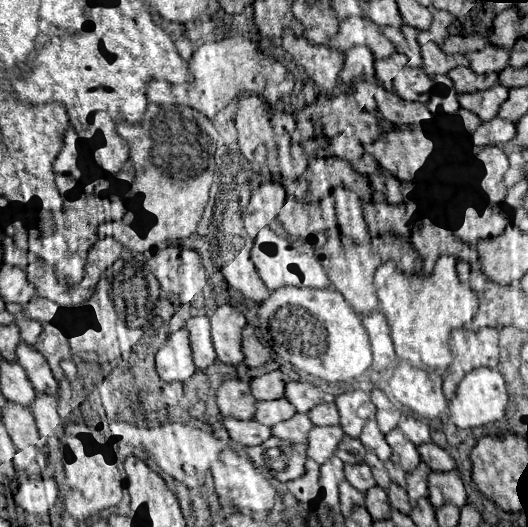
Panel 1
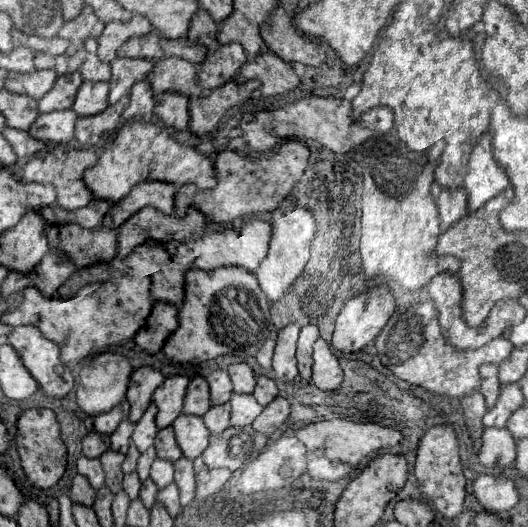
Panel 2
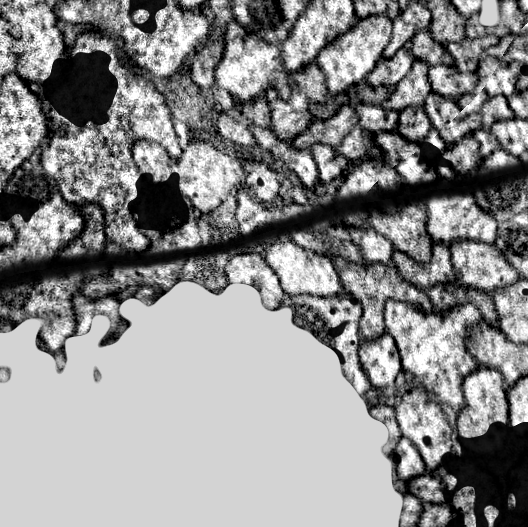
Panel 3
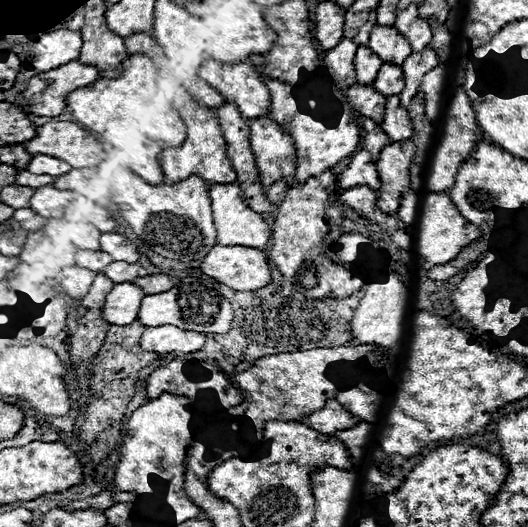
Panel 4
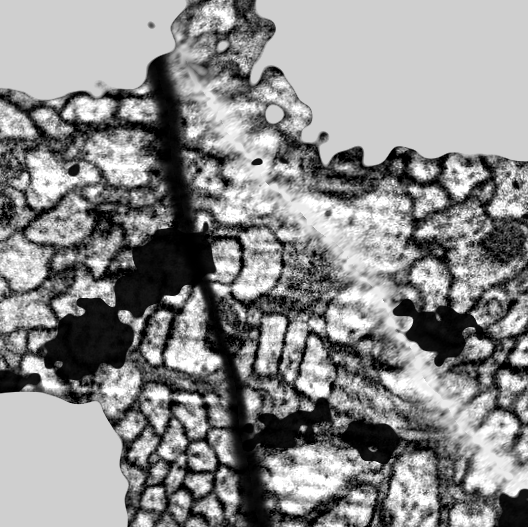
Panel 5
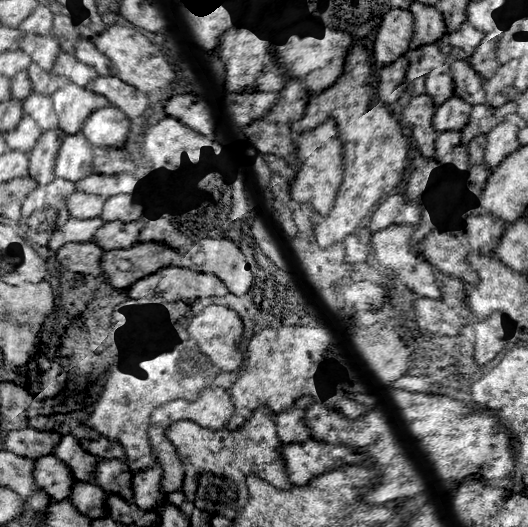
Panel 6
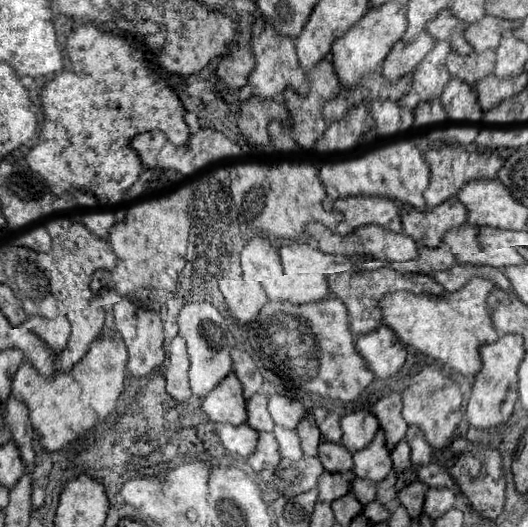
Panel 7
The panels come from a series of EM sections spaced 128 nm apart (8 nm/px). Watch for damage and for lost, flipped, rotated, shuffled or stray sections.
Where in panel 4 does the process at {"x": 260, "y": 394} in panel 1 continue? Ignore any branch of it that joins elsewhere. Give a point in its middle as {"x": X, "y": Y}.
{"x": 113, "y": 243}

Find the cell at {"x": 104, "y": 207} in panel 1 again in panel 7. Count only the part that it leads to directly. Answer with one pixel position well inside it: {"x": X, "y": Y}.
{"x": 54, "y": 286}

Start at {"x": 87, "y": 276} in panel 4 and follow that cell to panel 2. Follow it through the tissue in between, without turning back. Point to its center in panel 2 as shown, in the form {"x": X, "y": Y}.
{"x": 245, "y": 410}

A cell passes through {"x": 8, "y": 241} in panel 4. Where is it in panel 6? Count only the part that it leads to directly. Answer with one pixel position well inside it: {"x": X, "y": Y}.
{"x": 25, "y": 135}

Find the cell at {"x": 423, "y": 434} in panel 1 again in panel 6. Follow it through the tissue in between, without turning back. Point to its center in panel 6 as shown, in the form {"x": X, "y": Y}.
{"x": 84, "y": 51}

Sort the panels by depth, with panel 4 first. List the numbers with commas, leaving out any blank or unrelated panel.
4, 3, 7, 6, 2, 5, 1

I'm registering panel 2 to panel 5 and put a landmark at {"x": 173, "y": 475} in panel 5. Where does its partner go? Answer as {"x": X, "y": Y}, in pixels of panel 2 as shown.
{"x": 142, "y": 457}

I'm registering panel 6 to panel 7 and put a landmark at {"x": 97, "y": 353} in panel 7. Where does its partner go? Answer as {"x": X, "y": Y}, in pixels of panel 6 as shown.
{"x": 169, "y": 383}

